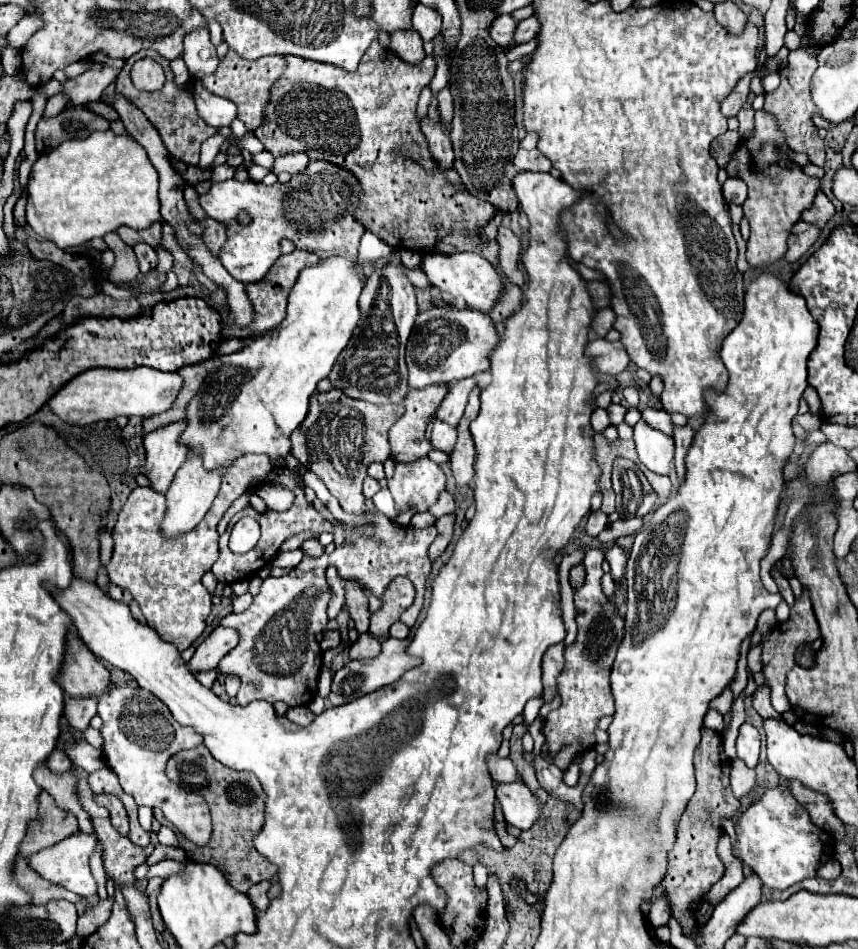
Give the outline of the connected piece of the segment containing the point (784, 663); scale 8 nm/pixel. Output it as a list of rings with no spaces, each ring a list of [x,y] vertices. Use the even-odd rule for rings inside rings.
[[[806,589],[802,591],[800,599],[794,601],[794,605],[790,607],[790,617],[783,623],[776,623],[772,629],[770,638],[762,643],[762,673],[766,675],[770,689],[772,689],[772,707],[778,713],[784,713],[790,709],[788,697],[785,692],[785,681],[787,672],[796,665],[794,659],[796,649],[802,644],[811,643],[820,637],[820,629],[816,620],[812,603],[810,603],[810,595],[806,593]]]

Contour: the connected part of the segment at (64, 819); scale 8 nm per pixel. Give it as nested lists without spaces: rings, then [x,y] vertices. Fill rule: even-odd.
[[[42,791],[38,795],[38,821],[30,825],[30,837],[22,841],[20,855],[28,857],[32,853],[38,853],[40,849],[52,847],[76,831],[78,821],[70,813],[58,809],[54,799],[46,791]]]

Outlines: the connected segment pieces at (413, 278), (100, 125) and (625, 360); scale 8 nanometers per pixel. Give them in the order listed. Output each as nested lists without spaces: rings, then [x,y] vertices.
[[[402,265],[402,271],[406,273],[406,277],[410,277],[410,283],[412,283],[414,287],[418,287],[418,289],[428,289],[428,287],[430,287],[430,279],[426,277],[426,273],[422,273],[420,267],[408,269],[408,267]]]
[[[86,107],[64,109],[54,119],[40,119],[36,127],[36,149],[48,153],[68,139],[86,139],[94,131],[106,131],[110,123]]]
[[[594,339],[586,345],[586,355],[594,359],[594,365],[600,373],[618,375],[624,371],[630,363],[630,357],[620,341],[606,341],[606,339]]]

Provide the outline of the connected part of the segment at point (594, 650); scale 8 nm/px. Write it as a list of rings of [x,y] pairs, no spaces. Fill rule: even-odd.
[[[590,549],[584,557],[586,567],[586,583],[576,589],[574,605],[576,605],[576,623],[578,637],[572,645],[564,649],[564,669],[558,675],[558,693],[562,697],[562,705],[556,711],[550,711],[544,721],[544,735],[550,745],[550,757],[554,763],[566,771],[576,755],[584,753],[594,745],[592,733],[598,725],[598,719],[614,713],[614,697],[610,689],[610,671],[616,657],[616,651],[624,637],[624,619],[616,613],[608,597],[602,593],[600,579],[604,549]]]

